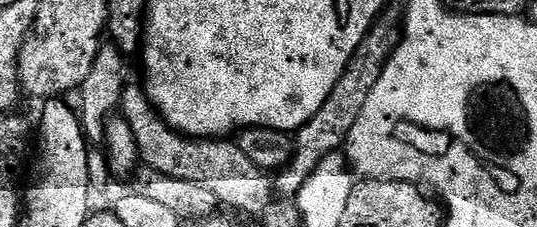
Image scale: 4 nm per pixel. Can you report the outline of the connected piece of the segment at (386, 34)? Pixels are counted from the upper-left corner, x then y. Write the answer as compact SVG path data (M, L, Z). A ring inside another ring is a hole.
M381 18L372 25L366 38L362 38L362 46L358 46L354 58L348 63L348 68L342 74L330 98L322 106L322 110L318 110L318 114L314 114L314 118L310 118L310 122L306 122L303 128L295 133L294 159L285 168L279 169L274 180L281 197L299 197L302 186L314 174L322 158L326 158L332 152L341 151L347 145L350 130L354 130L354 122L358 122L358 114L362 114L366 98L370 98L374 86L378 86L378 78L382 78L382 70L399 46L401 35L402 24L399 19Z

